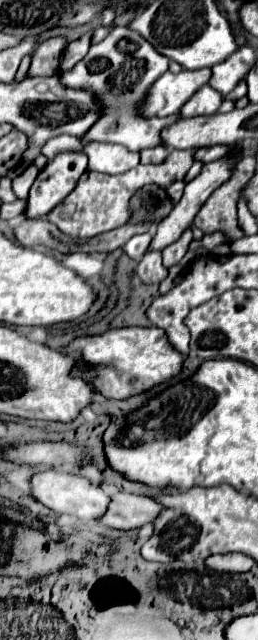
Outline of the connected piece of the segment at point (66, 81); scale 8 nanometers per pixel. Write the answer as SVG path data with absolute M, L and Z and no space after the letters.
M112 27L106 39L98 45L92 45L88 55L76 63L74 69L64 71L60 75L62 85L78 87L78 89L92 89L102 103L102 115L86 133L86 141L108 141L120 143L130 151L140 151L146 147L160 145L160 131L178 121L180 115L166 117L166 119L142 119L138 115L138 101L146 95L148 87L168 71L170 59L160 55L146 39L126 27Z

